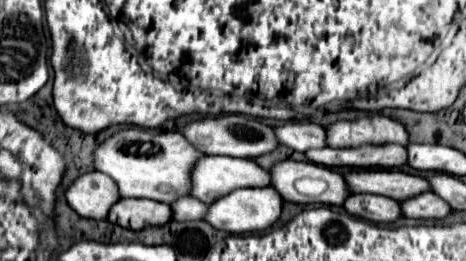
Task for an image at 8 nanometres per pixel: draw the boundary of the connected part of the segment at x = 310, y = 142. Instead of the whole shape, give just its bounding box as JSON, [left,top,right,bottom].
[275,120,327,152]

